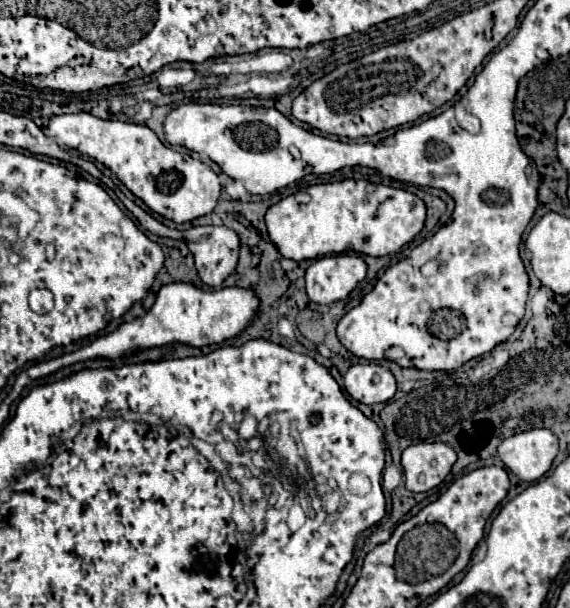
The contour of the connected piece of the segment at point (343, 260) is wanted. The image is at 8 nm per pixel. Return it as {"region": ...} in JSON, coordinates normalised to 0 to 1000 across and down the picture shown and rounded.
{"region":[[[582,419],[554,426],[537,446],[537,479],[551,498],[579,502],[607,492],[642,456],[642,433],[632,419]]]}

